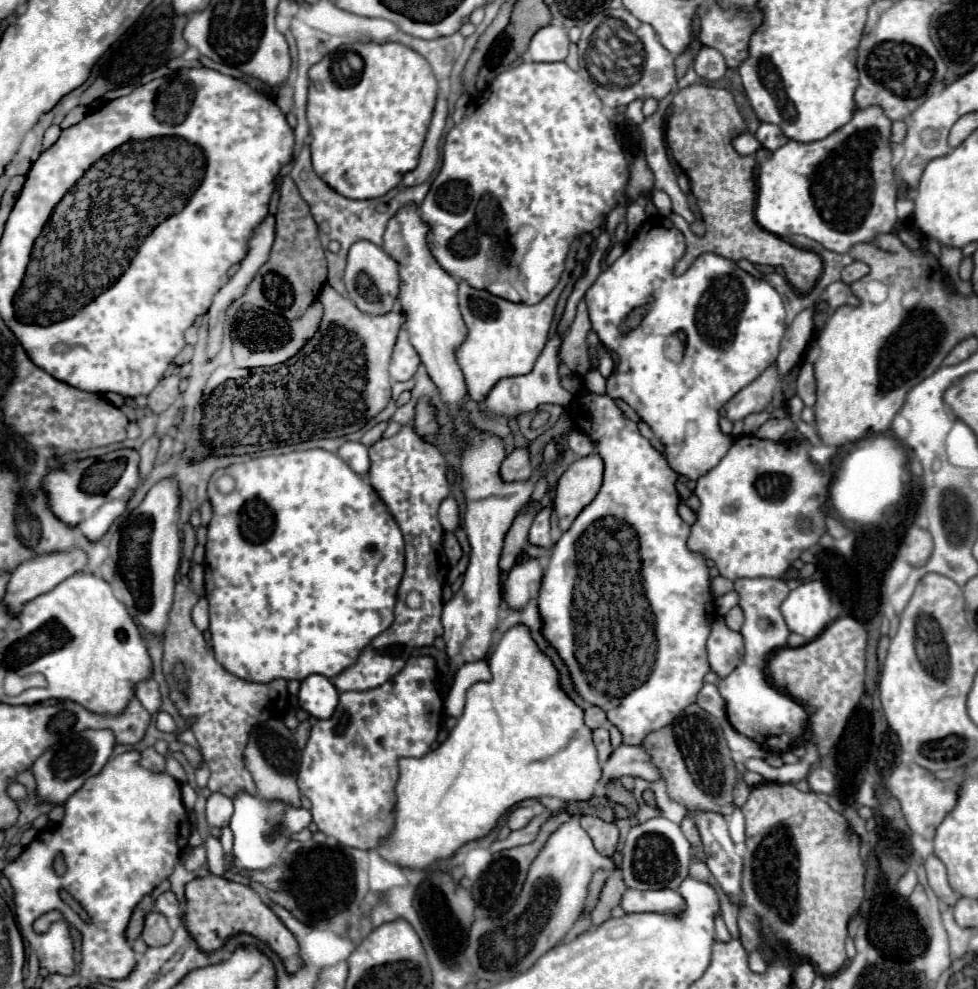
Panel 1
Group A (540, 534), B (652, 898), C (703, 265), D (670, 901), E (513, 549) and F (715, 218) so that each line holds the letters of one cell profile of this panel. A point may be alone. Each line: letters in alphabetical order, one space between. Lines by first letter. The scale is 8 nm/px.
A
B D
C
E
F

